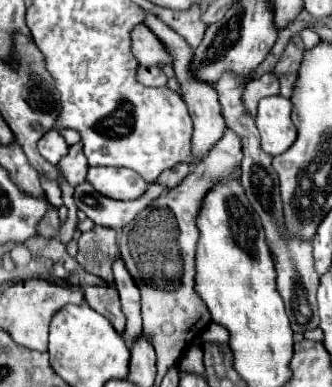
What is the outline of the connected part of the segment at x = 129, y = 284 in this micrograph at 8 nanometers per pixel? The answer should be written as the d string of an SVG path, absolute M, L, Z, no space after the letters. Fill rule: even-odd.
M121 255L113 263L113 275L115 275L115 287L121 297L123 313L127 317L127 329L125 329L123 337L127 341L127 345L131 345L131 341L137 339L141 333L141 293L137 289L135 279L127 271Z

